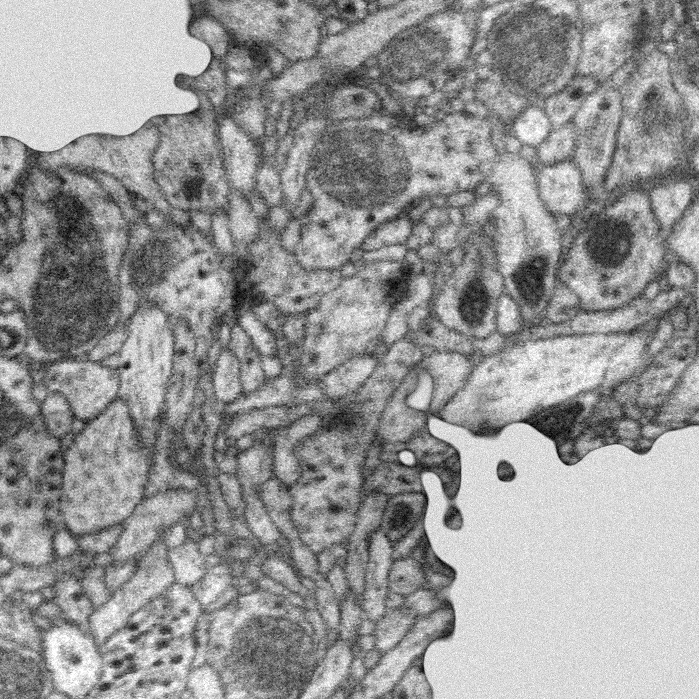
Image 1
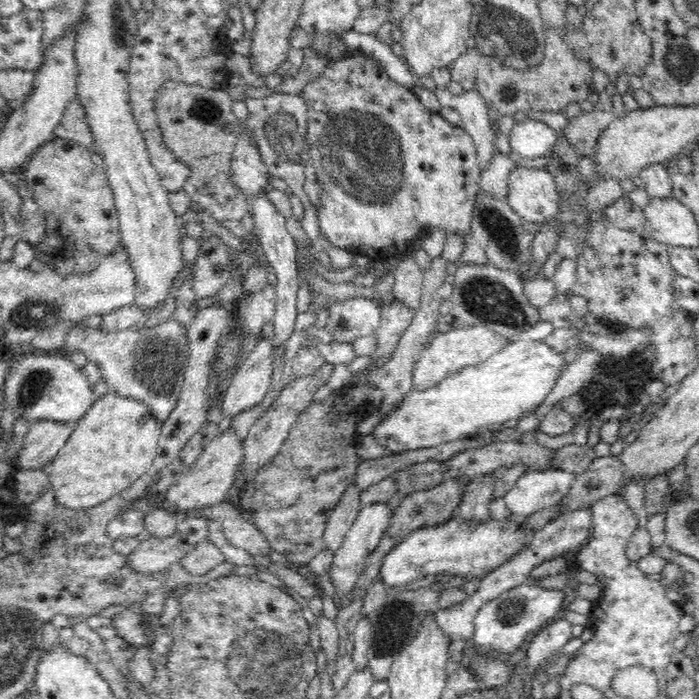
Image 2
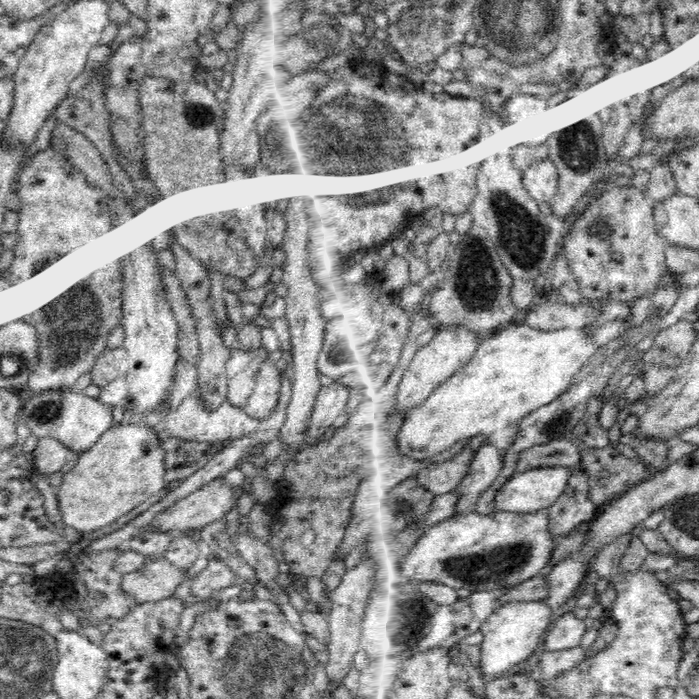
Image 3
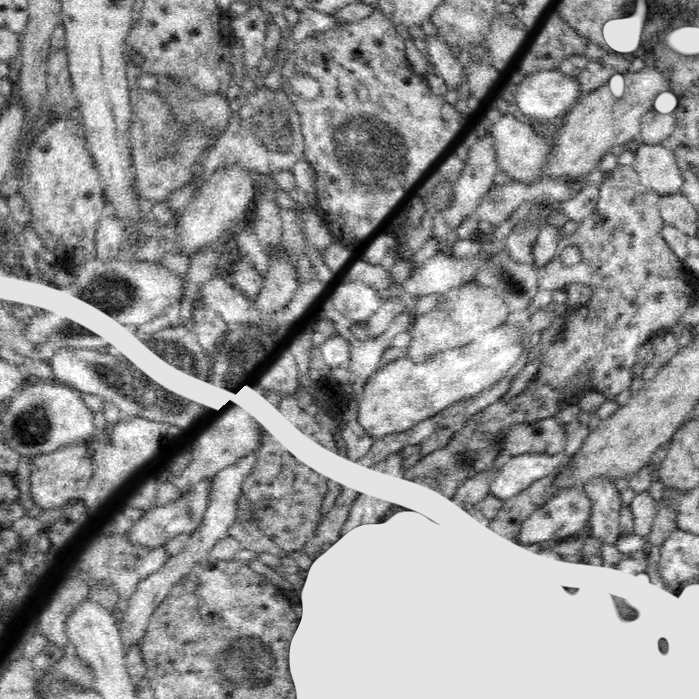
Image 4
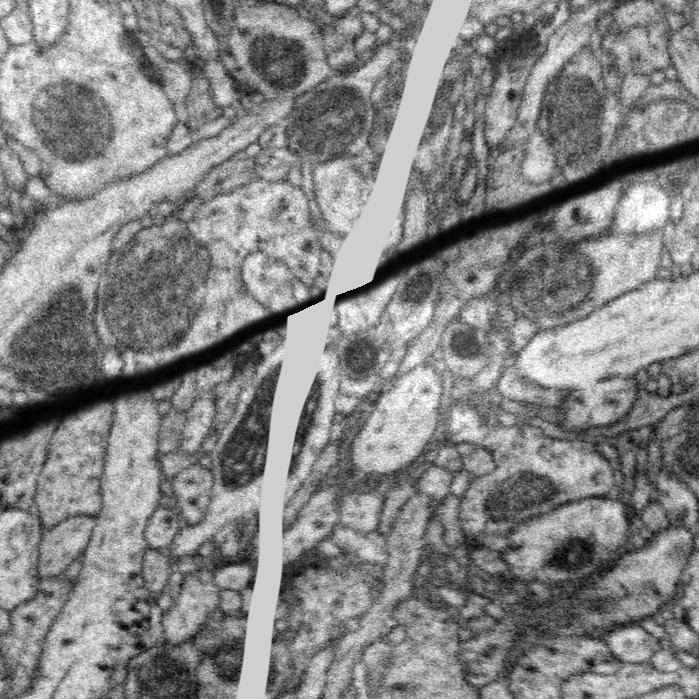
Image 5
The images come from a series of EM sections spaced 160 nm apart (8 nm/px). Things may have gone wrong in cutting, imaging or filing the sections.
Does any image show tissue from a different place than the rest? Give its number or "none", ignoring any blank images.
none

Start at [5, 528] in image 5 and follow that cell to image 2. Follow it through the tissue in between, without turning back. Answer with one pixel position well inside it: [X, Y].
[69, 688]

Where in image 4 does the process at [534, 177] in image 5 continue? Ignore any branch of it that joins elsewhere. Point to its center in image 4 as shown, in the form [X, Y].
[548, 94]

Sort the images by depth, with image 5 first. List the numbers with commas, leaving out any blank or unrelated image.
5, 1, 3, 2, 4

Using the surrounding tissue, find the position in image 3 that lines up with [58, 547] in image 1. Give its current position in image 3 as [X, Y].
[58, 550]

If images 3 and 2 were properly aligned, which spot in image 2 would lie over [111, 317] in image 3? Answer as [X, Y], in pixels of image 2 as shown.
[114, 273]

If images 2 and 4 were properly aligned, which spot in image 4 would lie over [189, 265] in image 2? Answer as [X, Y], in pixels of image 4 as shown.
[181, 288]

